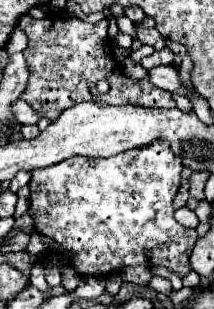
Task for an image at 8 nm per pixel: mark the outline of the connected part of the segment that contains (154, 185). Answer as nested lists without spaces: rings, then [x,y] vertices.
[[[157,140],[157,144],[149,144],[145,148],[135,148],[135,150],[127,150],[127,152],[121,152],[117,156],[111,156],[111,158],[87,158],[87,156],[73,156],[73,158],[67,158],[63,162],[57,162],[53,166],[47,166],[47,168],[37,168],[31,172],[31,182],[29,182],[29,188],[31,188],[31,208],[29,208],[29,214],[33,216],[35,220],[35,228],[37,232],[41,232],[43,236],[49,236],[51,240],[59,242],[63,246],[63,250],[71,250],[77,254],[77,260],[71,260],[71,264],[75,266],[75,270],[79,270],[81,274],[87,274],[87,276],[107,276],[111,272],[119,272],[123,266],[133,266],[133,264],[143,264],[143,266],[167,266],[171,268],[173,272],[177,272],[179,276],[185,276],[191,268],[189,268],[189,254],[195,246],[195,240],[197,240],[197,234],[195,230],[191,228],[183,228],[181,224],[175,222],[173,218],[173,198],[179,190],[179,182],[181,182],[181,170],[183,170],[183,164],[181,164],[181,158],[173,154],[173,150],[169,148],[169,142],[165,140]]]

